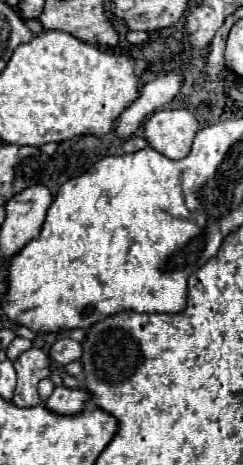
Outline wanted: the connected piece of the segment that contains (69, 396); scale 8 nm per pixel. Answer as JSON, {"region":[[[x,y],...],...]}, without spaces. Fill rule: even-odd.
{"region":[[[56,387],[54,393],[44,401],[44,407],[56,415],[76,415],[84,411],[90,395],[84,389],[66,389]]]}

